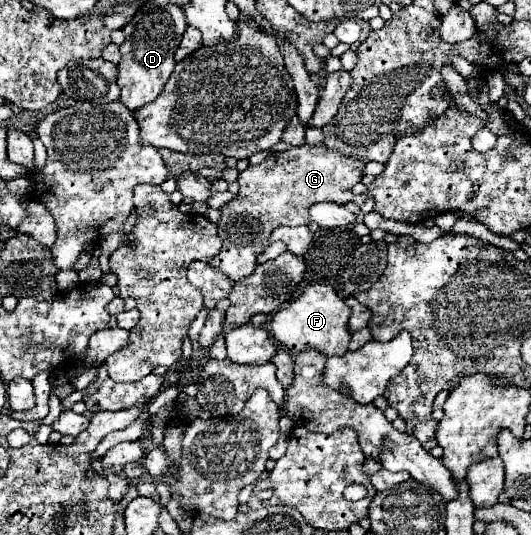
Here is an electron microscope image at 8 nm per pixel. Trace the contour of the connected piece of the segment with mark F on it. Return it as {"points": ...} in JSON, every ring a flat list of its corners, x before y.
{"points":[[310,284,298,298,288,302,284,310,276,312,270,318,268,328,282,346,286,346,288,350,296,348,296,354,312,348,326,356,344,356,348,352,348,344,352,338,348,328,348,318,350,318,350,308,334,292,332,286]]}

